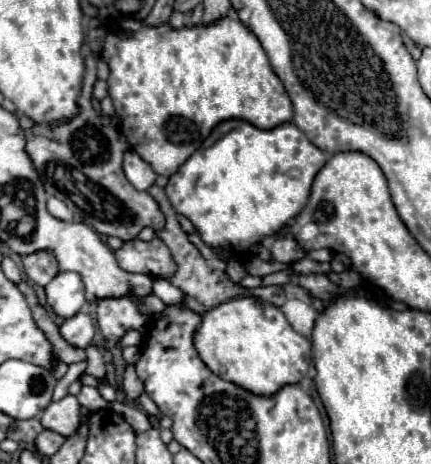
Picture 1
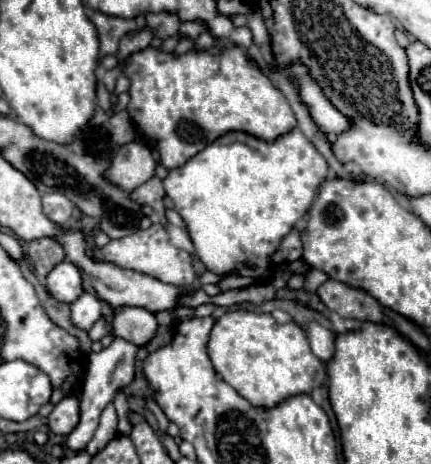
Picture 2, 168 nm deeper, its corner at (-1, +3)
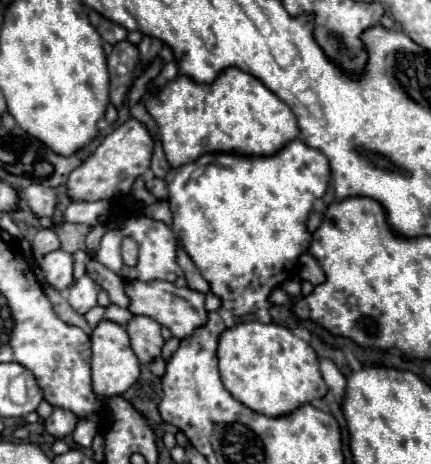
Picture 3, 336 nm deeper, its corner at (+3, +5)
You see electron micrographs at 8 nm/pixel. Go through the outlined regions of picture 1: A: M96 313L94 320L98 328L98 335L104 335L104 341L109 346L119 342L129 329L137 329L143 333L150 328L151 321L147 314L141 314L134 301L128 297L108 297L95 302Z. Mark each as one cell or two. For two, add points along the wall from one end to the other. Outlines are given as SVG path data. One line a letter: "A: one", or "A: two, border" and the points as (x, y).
A: one

